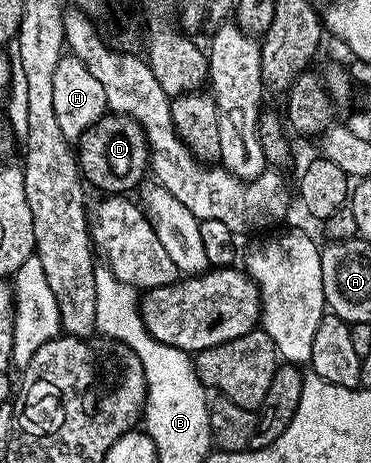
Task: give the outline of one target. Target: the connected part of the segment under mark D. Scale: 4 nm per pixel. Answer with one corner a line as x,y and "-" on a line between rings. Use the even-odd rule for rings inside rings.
108,113
89,125
77,141
77,162
80,176
88,184
107,195
131,193
144,182
143,174
149,171
150,149
142,125
133,117
-
140,182
140,183
139,183
-
139,183
139,184
138,184

